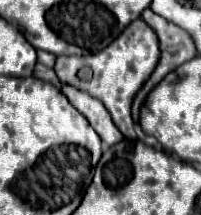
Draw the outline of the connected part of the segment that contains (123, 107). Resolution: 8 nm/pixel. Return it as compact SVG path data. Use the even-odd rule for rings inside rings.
M136 19L104 51L98 51L98 53L86 55L86 57L76 57L76 55L74 57L70 57L70 55L56 57L54 71L62 83L74 85L74 87L90 93L92 97L100 99L106 105L106 109L110 111L110 115L112 115L116 127L122 131L122 135L126 139L136 139L136 129L134 129L134 121L130 115L130 107L132 107L134 95L140 91L142 83L146 83L146 79L150 77L150 71L154 71L154 63L158 63L158 37L154 35L154 31L150 31L150 27L146 27L146 23L142 23L142 19ZM82 67L92 69L90 81L84 81L78 77L78 71Z

